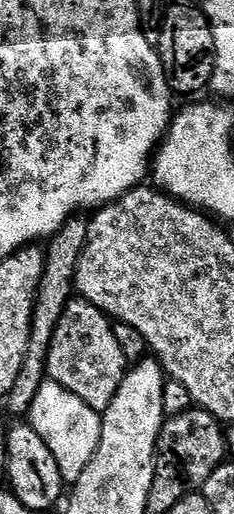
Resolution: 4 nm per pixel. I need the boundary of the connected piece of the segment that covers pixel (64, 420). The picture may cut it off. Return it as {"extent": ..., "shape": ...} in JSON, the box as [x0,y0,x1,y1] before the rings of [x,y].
{"extent":[30,381,102,484],"shape":[[[46,381],[38,389],[38,397],[34,397],[30,422],[34,433],[38,433],[38,437],[46,441],[50,453],[54,453],[54,461],[58,461],[58,469],[62,473],[65,484],[76,483],[78,477],[82,477],[82,469],[90,465],[98,449],[98,441],[102,437],[101,412],[90,409],[86,401],[74,397],[74,393],[62,389],[62,385]]]}

